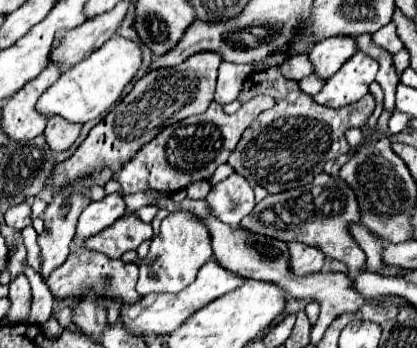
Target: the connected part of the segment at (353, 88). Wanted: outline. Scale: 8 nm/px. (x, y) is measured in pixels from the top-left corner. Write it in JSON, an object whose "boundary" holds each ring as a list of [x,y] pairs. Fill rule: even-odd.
{"boundary":[[[356,53],[348,59],[348,63],[344,63],[344,67],[340,67],[340,71],[336,71],[336,75],[332,75],[332,79],[324,83],[320,93],[312,95],[312,99],[324,107],[344,107],[356,103],[368,93],[376,71],[378,63],[374,59]]]}

